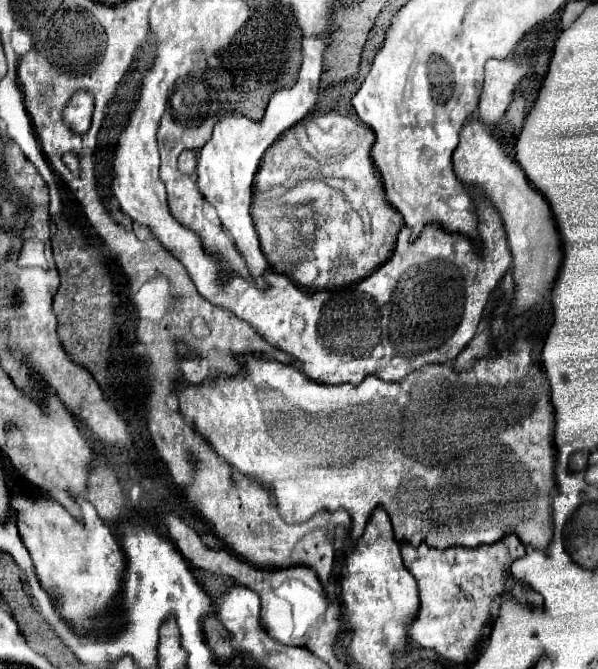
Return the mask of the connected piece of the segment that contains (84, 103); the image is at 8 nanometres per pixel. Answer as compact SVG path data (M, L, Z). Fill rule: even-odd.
M88 92L74 94L72 100L68 102L64 114L66 114L66 122L76 132L86 132L90 126L90 118L92 118L92 96Z

